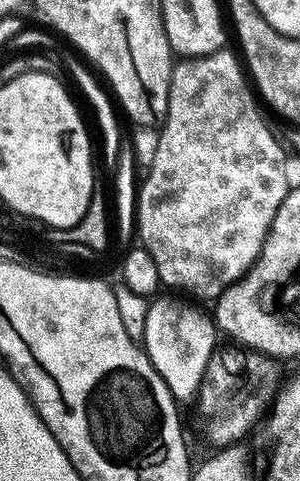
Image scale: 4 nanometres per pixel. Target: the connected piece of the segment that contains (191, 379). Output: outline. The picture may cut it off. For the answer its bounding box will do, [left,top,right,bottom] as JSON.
[141,297,217,400]

